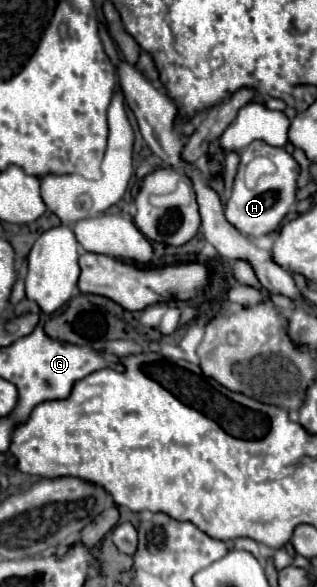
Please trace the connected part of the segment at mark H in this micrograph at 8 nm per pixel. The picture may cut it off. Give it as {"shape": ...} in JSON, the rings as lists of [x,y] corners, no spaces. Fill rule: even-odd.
{"shape":[[[262,140],[252,142],[248,148],[244,148],[244,152],[240,152],[240,166],[238,166],[238,174],[234,178],[232,196],[226,202],[226,210],[224,210],[226,220],[246,236],[256,238],[256,236],[274,232],[278,228],[278,224],[282,222],[282,218],[290,212],[292,204],[296,202],[298,176],[300,176],[300,164],[294,160],[294,156],[290,152],[286,152],[286,148],[272,148],[272,146],[264,144]],[[256,156],[272,156],[272,162],[276,164],[276,174],[260,178],[256,188],[246,188],[244,186],[244,168]]]}

